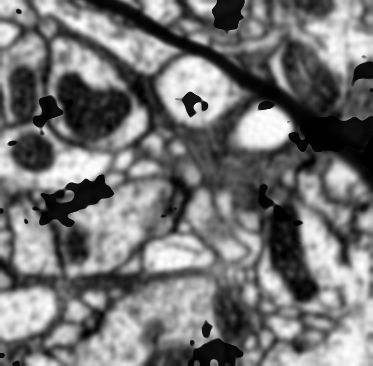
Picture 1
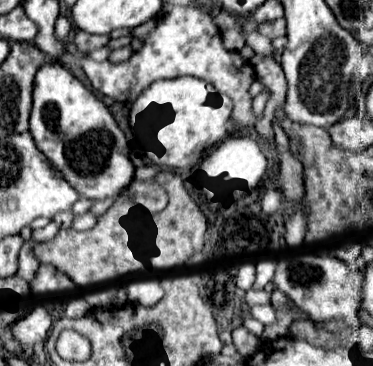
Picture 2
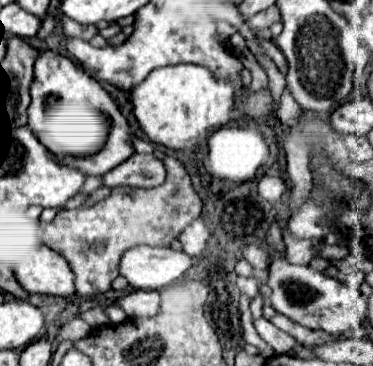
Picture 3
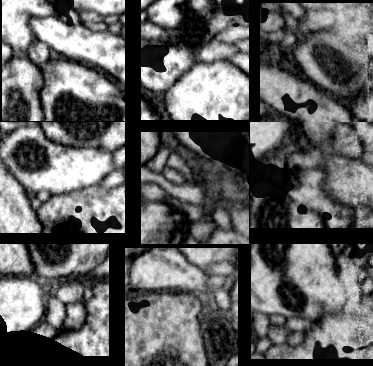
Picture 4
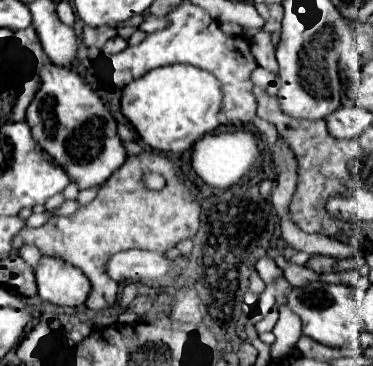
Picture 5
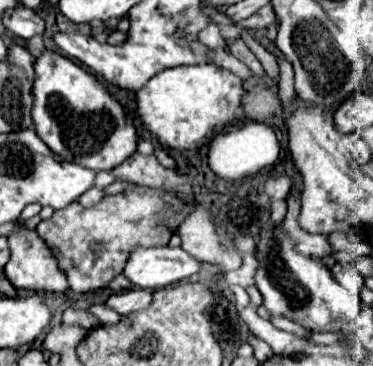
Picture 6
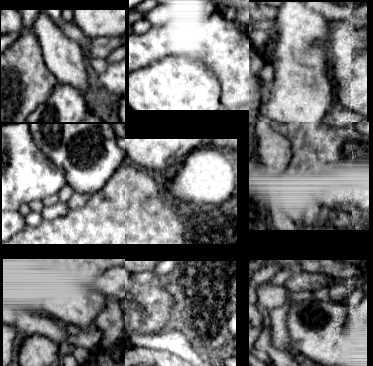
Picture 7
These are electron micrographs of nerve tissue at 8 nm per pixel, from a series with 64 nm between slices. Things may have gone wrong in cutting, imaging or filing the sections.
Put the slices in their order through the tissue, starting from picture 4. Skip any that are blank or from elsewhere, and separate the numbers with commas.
4, 1, 6, 3, 2, 5, 7

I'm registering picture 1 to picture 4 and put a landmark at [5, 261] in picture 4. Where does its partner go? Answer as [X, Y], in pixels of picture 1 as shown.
[26, 261]

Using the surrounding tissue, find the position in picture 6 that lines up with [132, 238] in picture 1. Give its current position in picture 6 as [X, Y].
[124, 251]

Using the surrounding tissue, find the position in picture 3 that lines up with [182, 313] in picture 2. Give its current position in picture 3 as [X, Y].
[186, 331]

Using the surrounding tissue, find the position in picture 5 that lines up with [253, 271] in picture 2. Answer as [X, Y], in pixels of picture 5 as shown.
[258, 293]

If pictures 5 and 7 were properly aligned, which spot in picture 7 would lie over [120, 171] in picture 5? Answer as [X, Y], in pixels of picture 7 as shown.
[121, 172]

